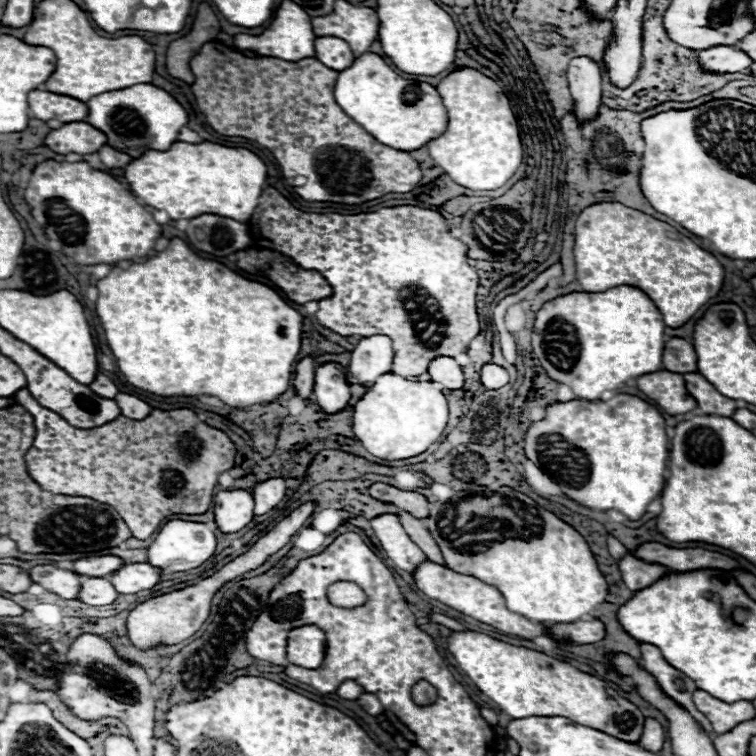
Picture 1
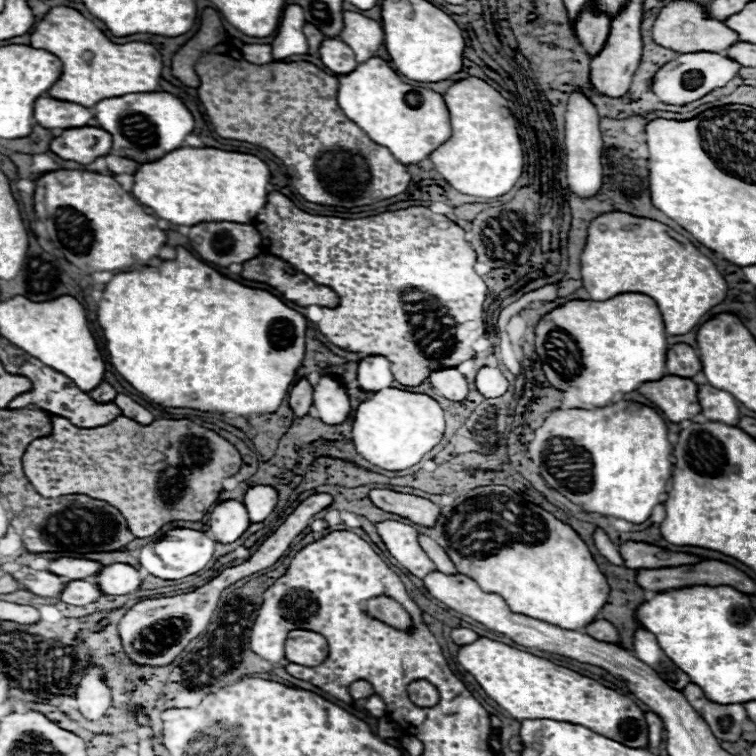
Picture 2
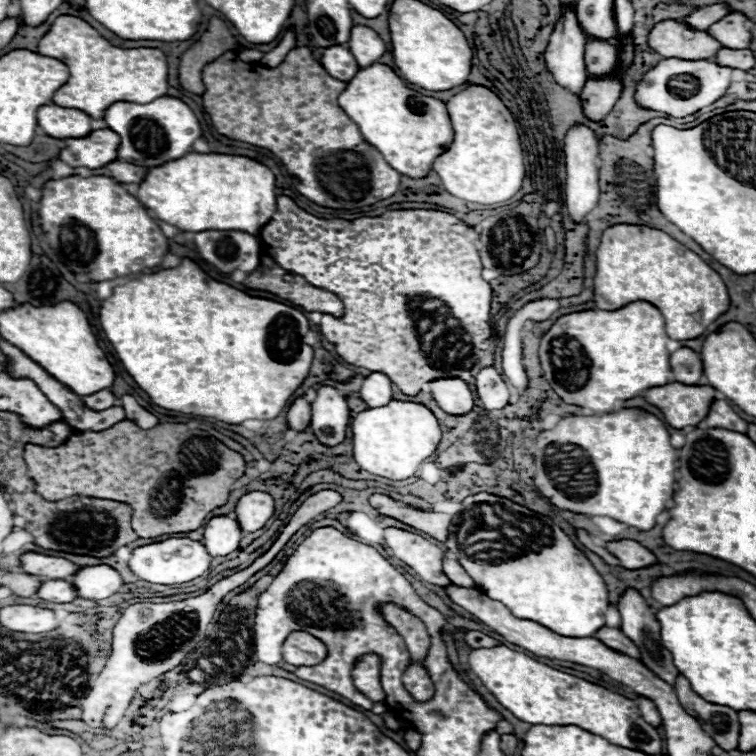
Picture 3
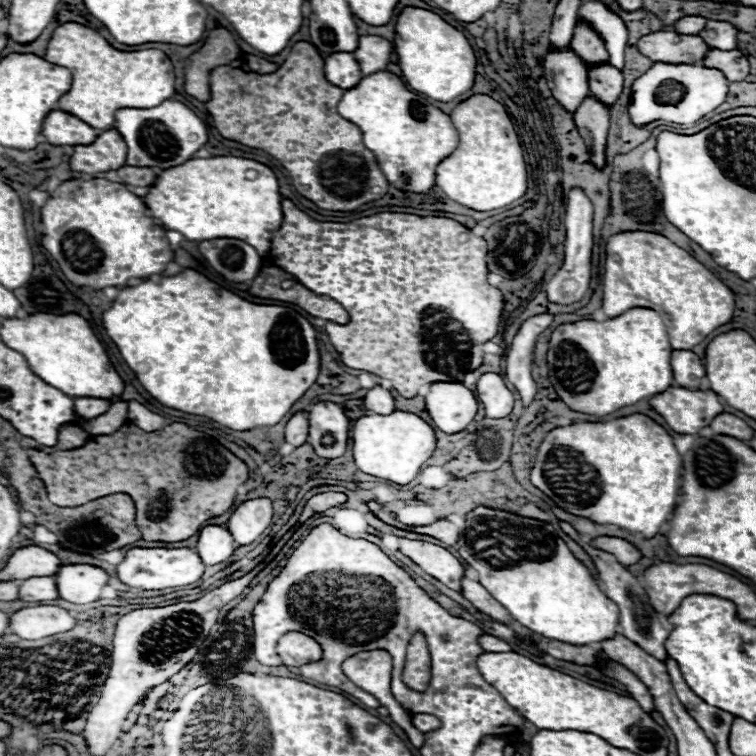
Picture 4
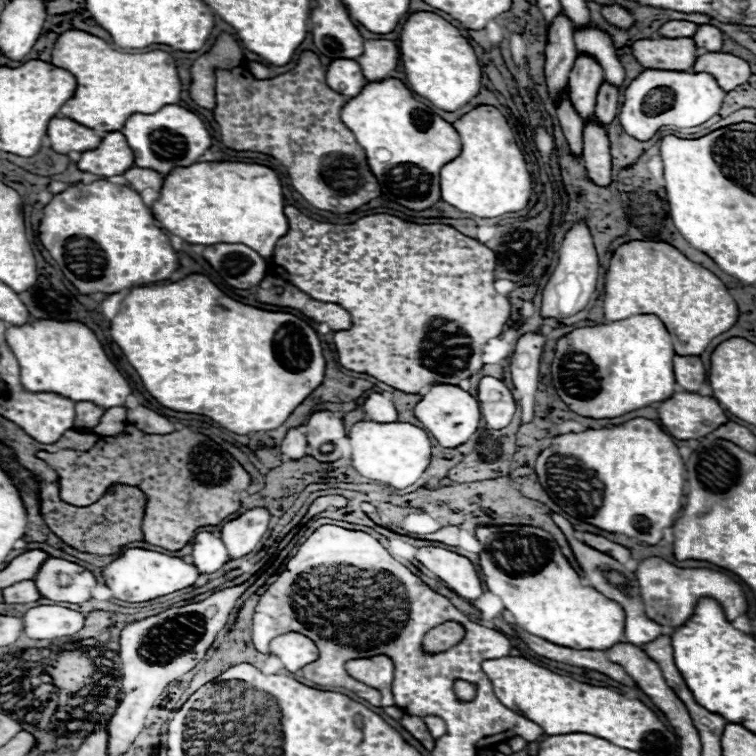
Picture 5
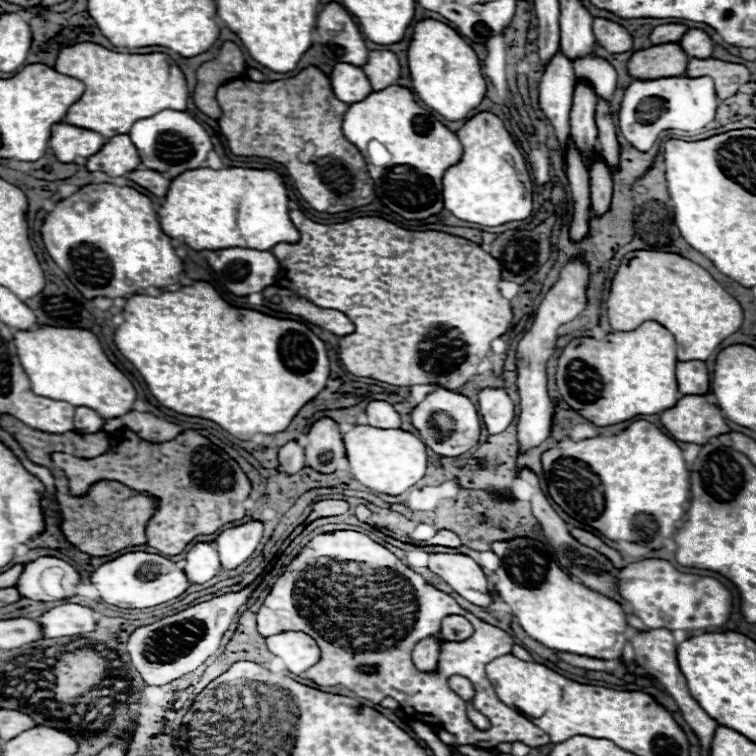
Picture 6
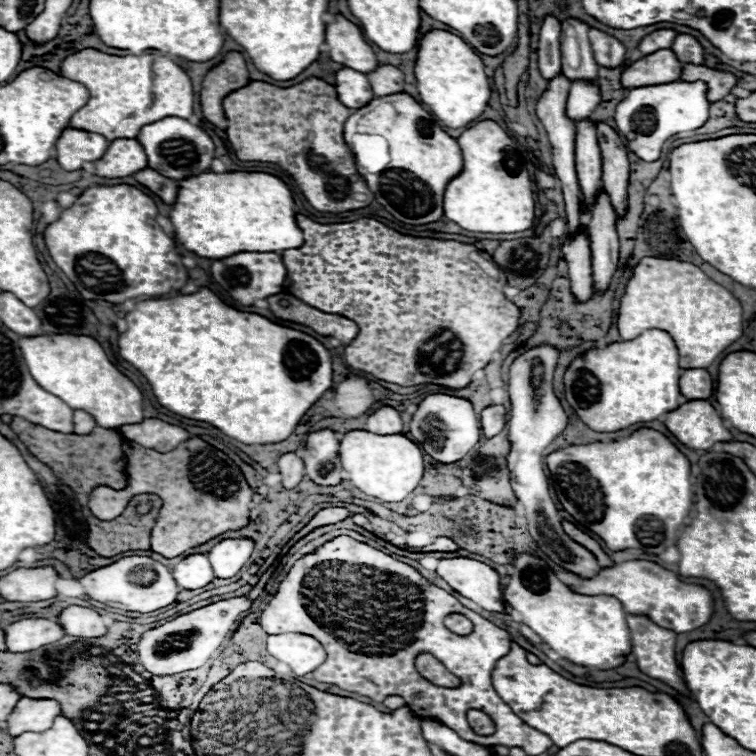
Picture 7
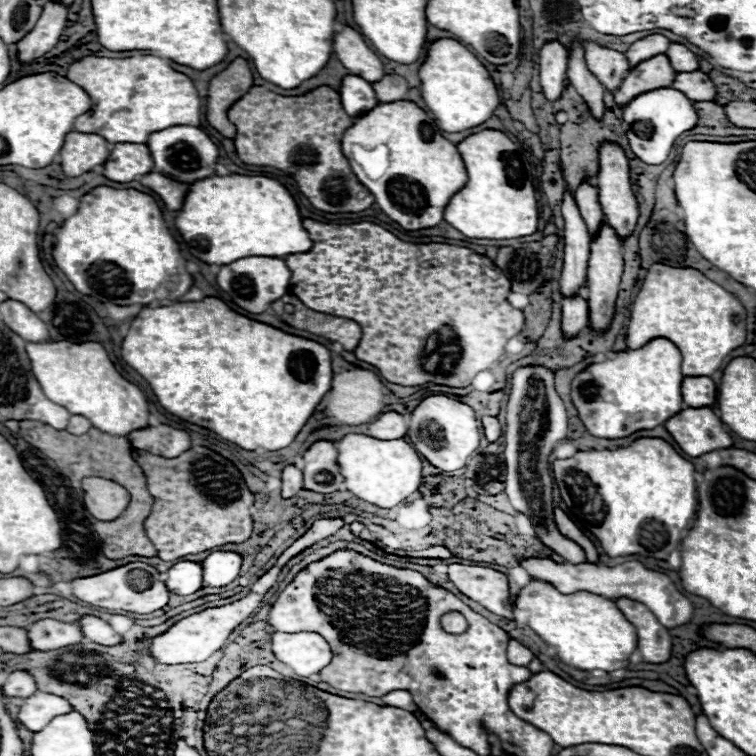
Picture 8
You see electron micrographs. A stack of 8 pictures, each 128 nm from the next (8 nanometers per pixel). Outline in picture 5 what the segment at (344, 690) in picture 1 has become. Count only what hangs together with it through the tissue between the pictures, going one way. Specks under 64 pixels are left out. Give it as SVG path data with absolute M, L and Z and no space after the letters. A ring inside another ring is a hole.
M386 654L350 660L345 664L345 669L358 682L376 688L382 694L382 706L396 706L392 696L394 666ZM404 714L402 720L400 720L400 724L402 724L402 726L404 726L416 740L420 740L420 744L422 744L426 750L432 750L432 748L434 748L434 738L430 736L426 724L424 724L418 716Z

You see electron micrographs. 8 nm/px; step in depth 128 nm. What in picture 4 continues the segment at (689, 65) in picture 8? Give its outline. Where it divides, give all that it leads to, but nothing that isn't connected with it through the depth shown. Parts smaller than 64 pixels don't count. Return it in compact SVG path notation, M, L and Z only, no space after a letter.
M708 20L706 28L700 32L704 42L710 48L718 50L736 50L738 48L738 28L730 22L720 20Z

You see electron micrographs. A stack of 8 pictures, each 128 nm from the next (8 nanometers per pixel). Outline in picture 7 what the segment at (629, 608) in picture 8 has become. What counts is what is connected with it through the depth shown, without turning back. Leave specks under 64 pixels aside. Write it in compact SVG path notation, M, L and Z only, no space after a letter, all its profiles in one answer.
M628 614L628 626L632 632L632 652L636 654L638 668L672 686L676 692L690 696L690 690L682 682L682 672L676 664L676 636L670 630L654 626L648 618Z

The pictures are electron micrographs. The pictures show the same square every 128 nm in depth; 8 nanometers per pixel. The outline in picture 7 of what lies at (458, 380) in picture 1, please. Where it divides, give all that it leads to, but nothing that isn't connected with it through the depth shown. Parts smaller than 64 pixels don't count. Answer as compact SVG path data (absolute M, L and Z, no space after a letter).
M430 394L420 404L410 422L412 440L434 460L450 464L462 460L480 440L482 426L472 404L466 398L448 394Z

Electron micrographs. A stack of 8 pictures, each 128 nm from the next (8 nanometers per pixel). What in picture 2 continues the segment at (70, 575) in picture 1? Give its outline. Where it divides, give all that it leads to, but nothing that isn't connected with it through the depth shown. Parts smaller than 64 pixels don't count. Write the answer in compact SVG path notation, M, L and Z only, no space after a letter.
M22 566L12 576L20 582L20 586L26 586L32 594L38 594L44 598L58 598L68 582L66 578L60 578L48 570L32 570L28 566Z

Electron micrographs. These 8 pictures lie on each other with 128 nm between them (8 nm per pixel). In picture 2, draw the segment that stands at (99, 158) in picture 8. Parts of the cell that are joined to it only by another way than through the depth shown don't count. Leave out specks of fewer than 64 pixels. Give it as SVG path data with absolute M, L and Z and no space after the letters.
M40 96L34 102L34 118L44 128L82 128L92 118L92 110L74 102L58 102L50 96Z

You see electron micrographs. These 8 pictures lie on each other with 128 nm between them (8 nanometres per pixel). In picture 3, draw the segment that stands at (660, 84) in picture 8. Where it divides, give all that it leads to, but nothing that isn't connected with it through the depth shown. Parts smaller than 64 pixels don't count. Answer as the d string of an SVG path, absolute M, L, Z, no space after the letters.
M680 20L658 22L648 36L648 44L664 58L700 60L714 58L722 44L706 30L694 30Z

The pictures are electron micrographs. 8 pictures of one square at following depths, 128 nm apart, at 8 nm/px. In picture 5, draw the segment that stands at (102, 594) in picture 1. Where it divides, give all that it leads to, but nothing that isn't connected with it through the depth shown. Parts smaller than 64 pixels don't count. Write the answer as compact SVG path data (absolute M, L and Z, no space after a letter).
M22 580L12 584L10 588L4 588L4 596L6 596L6 604L26 604L42 598L34 580Z

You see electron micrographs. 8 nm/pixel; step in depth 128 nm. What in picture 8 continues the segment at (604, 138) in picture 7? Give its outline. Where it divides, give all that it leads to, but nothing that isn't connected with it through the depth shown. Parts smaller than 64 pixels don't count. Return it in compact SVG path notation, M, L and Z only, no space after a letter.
M606 140L598 148L598 160L600 160L600 170L598 170L600 206L602 206L602 212L606 216L606 222L610 222L618 230L620 240L624 240L626 234L630 234L634 230L636 218L638 218L638 202L636 202L634 192L630 188L630 166L628 166L628 158L626 158L624 150L620 148L620 144Z

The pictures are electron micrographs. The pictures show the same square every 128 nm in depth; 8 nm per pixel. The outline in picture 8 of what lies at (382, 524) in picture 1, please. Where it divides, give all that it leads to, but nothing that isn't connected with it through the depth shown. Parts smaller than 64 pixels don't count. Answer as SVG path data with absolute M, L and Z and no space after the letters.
M448 564L448 580L464 596L482 604L492 614L514 618L514 604L508 592L508 580L502 572L484 566Z

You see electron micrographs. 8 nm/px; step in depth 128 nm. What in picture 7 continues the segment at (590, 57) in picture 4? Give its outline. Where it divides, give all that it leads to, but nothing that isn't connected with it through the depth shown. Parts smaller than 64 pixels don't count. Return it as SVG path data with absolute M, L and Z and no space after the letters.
M588 118L576 122L576 172L586 206L592 208L596 190L602 188L602 160L596 138L596 124Z

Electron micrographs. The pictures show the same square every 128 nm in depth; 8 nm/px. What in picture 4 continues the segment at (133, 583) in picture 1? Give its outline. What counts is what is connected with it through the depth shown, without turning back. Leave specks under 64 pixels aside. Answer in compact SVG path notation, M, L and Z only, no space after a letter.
M66 564L62 572L58 572L54 576L56 584L58 584L58 592L60 598L72 602L72 604L88 604L100 598L100 590L108 584L108 572L98 568L98 566L90 566L90 564Z

